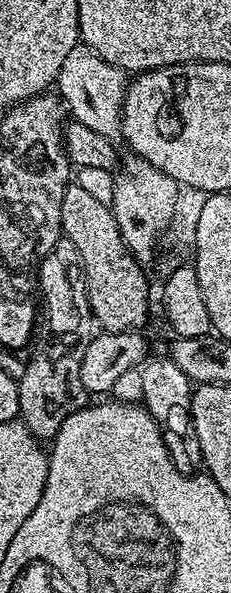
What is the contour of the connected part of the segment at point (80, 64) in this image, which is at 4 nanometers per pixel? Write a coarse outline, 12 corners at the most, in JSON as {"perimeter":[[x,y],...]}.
{"perimeter":[[84,43],[55,82],[68,116],[122,136],[125,70]]}

